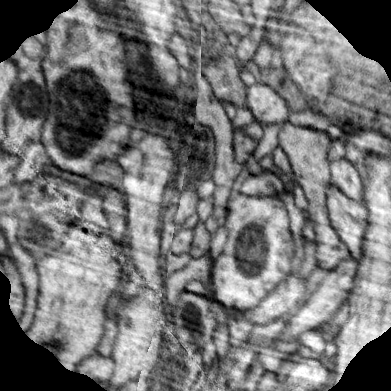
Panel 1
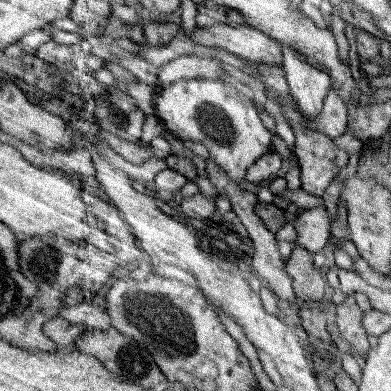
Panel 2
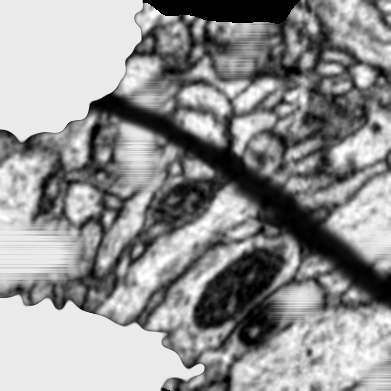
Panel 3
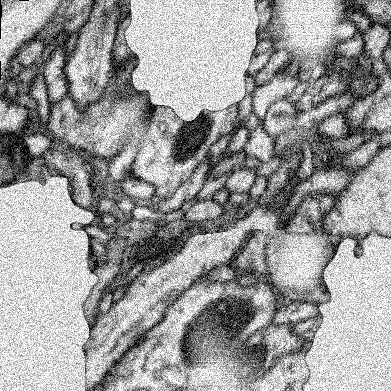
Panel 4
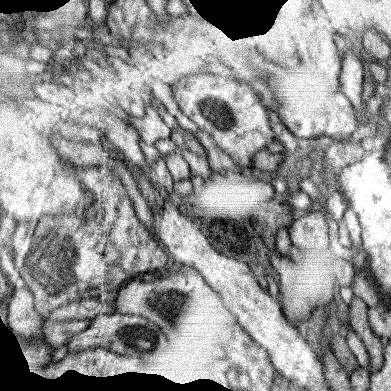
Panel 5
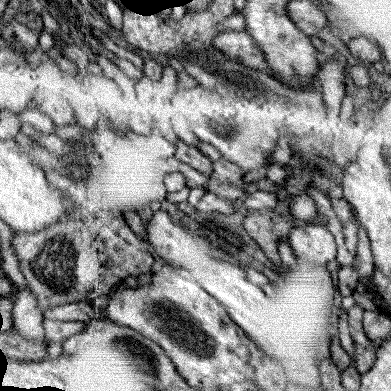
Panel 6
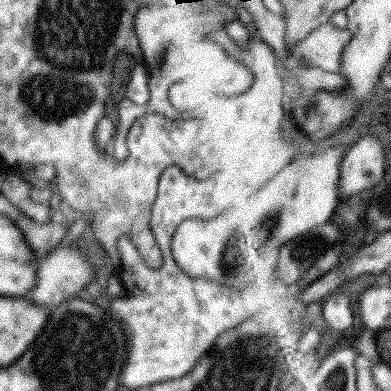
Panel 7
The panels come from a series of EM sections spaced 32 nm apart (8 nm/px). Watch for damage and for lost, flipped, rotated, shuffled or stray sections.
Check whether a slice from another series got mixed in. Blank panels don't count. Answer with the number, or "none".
7

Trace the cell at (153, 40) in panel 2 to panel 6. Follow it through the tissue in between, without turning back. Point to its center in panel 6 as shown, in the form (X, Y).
(151, 70)

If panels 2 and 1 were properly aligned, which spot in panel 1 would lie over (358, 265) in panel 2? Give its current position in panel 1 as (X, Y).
(269, 45)

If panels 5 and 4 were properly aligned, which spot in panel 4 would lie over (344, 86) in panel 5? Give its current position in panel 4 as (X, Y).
(64, 89)

